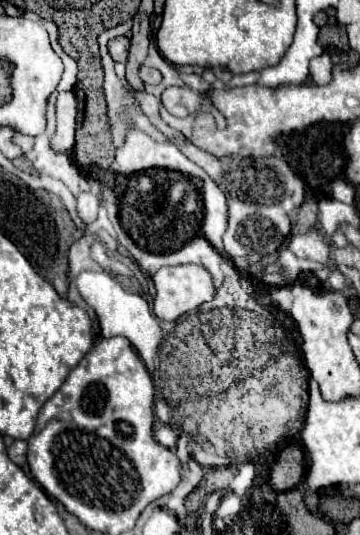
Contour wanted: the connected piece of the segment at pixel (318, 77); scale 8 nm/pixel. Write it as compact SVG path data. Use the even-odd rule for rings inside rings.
M327 53L313 59L313 63L311 63L311 81L317 83L317 85L329 83L331 81L331 67L333 67L333 63L331 63Z

